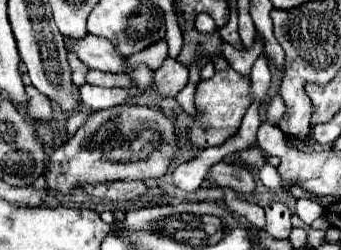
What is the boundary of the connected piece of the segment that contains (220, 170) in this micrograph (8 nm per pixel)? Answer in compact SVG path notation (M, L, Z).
M220 161L210 167L206 179L212 181L214 187L232 187L240 195L250 195L254 191L254 177L242 165L230 165Z

